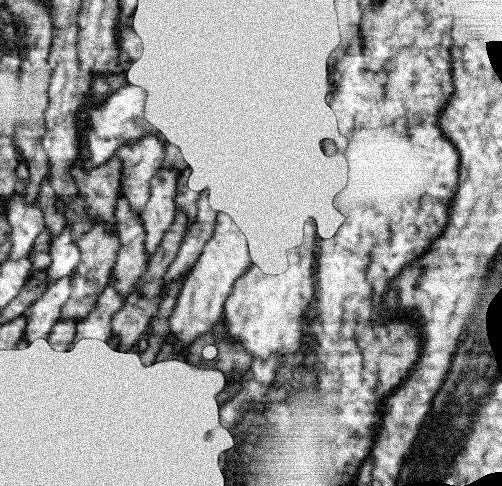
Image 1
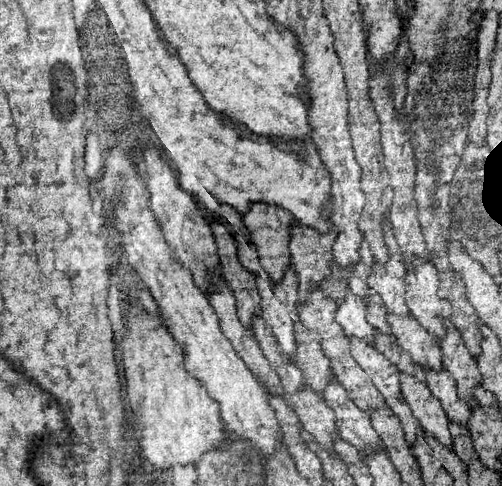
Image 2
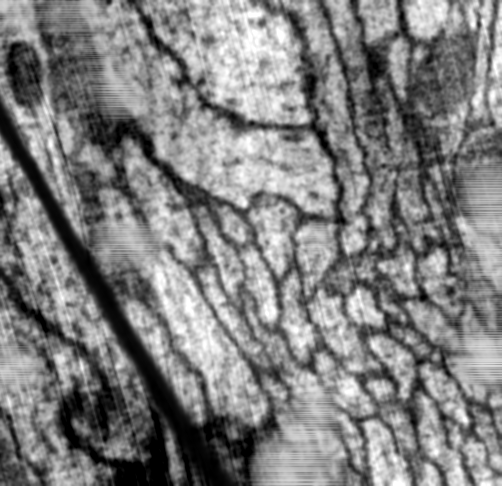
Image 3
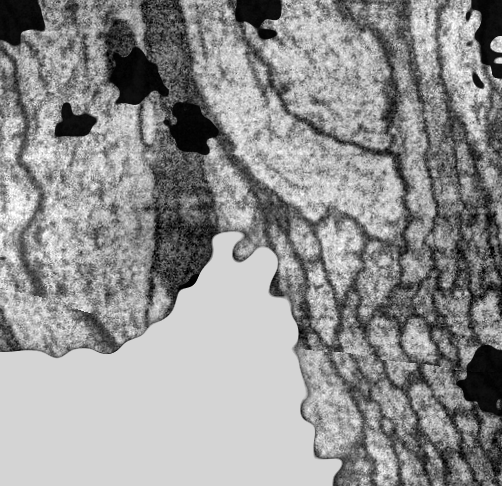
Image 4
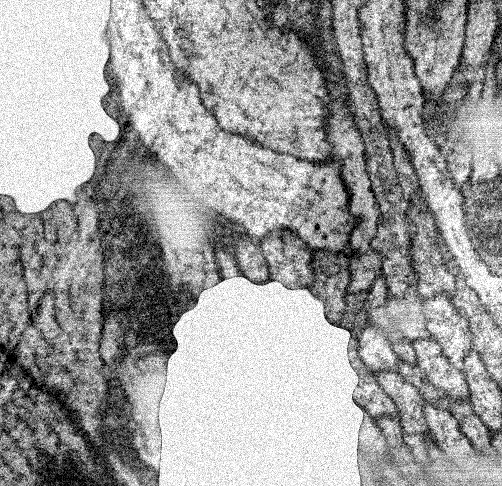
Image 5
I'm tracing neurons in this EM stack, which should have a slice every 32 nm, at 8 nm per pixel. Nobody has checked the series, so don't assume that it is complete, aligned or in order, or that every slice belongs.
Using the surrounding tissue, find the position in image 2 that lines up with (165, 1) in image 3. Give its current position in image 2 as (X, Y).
(175, 3)

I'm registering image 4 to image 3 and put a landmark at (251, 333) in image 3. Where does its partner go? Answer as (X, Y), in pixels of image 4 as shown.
(305, 342)

